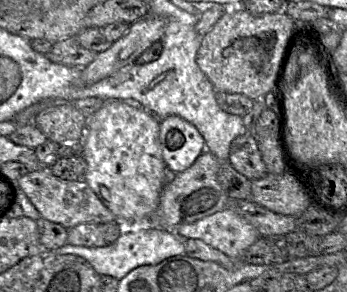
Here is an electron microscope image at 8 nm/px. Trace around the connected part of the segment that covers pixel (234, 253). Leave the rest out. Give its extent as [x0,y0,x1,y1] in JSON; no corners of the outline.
[175,208,260,261]

